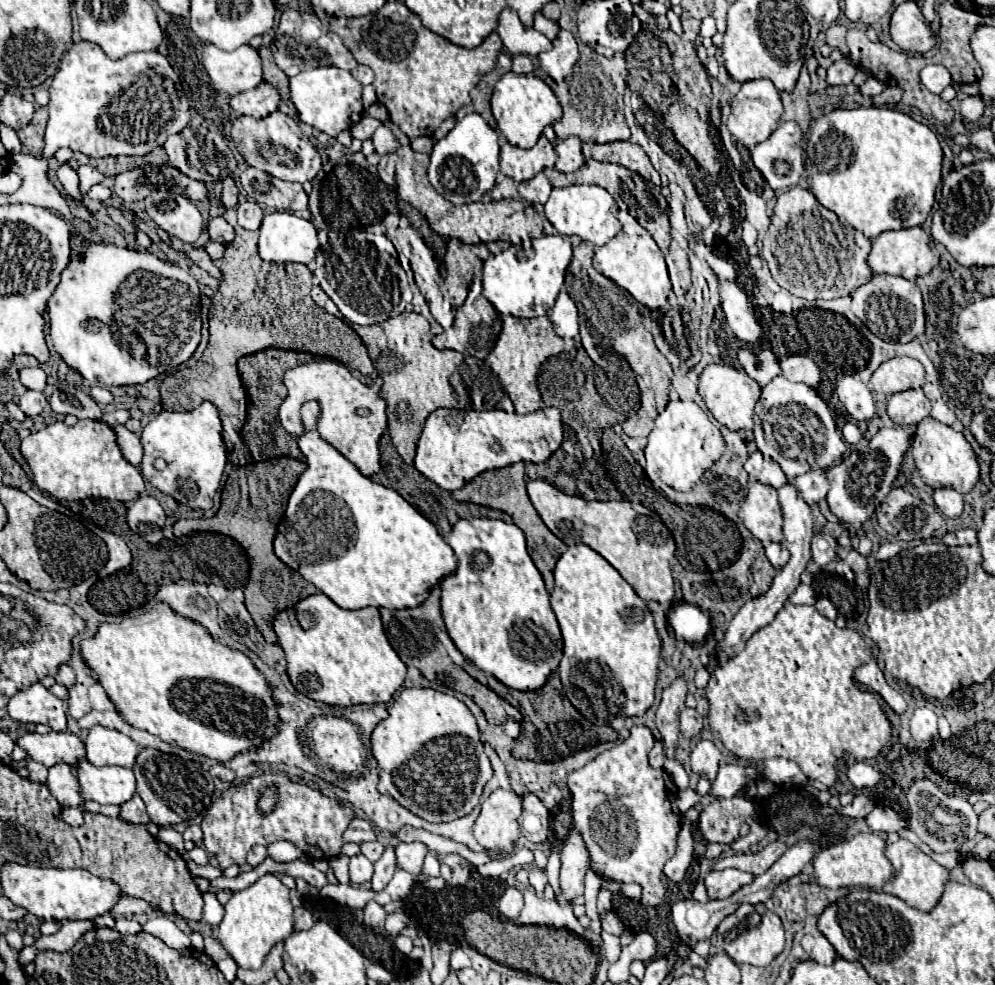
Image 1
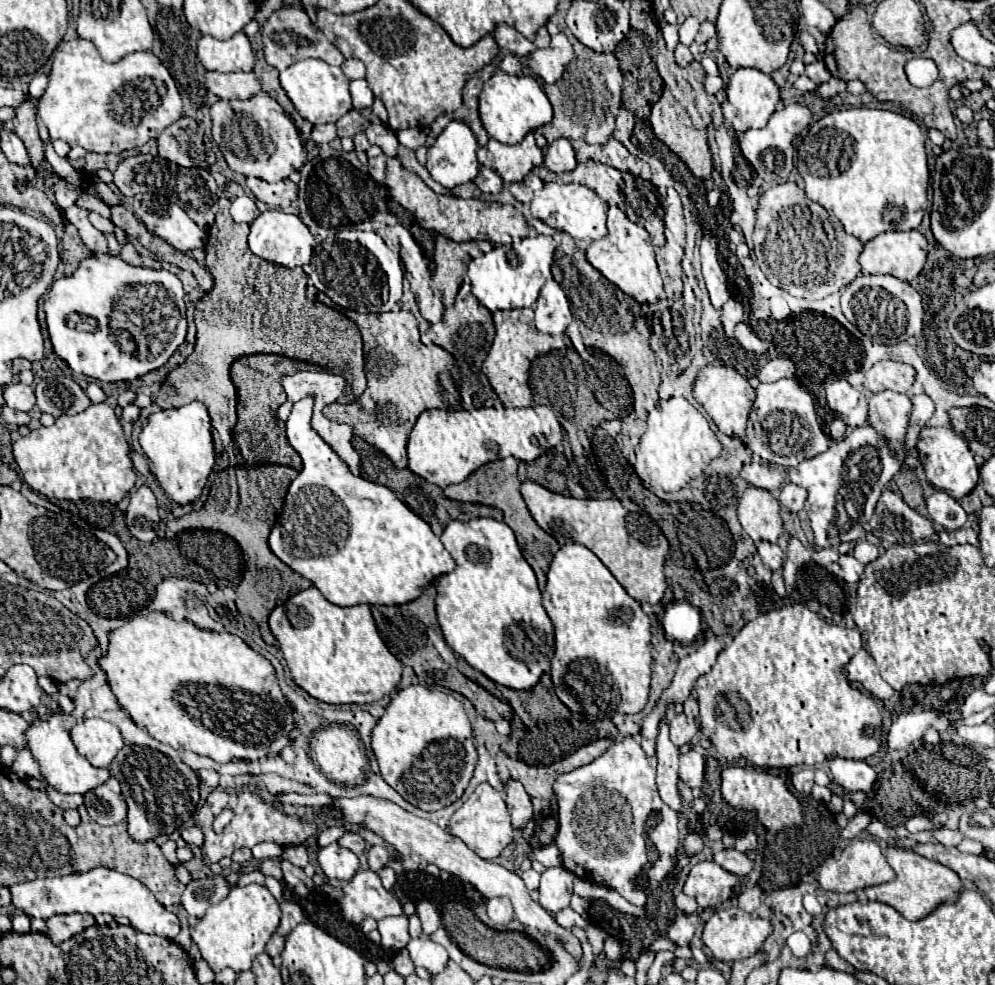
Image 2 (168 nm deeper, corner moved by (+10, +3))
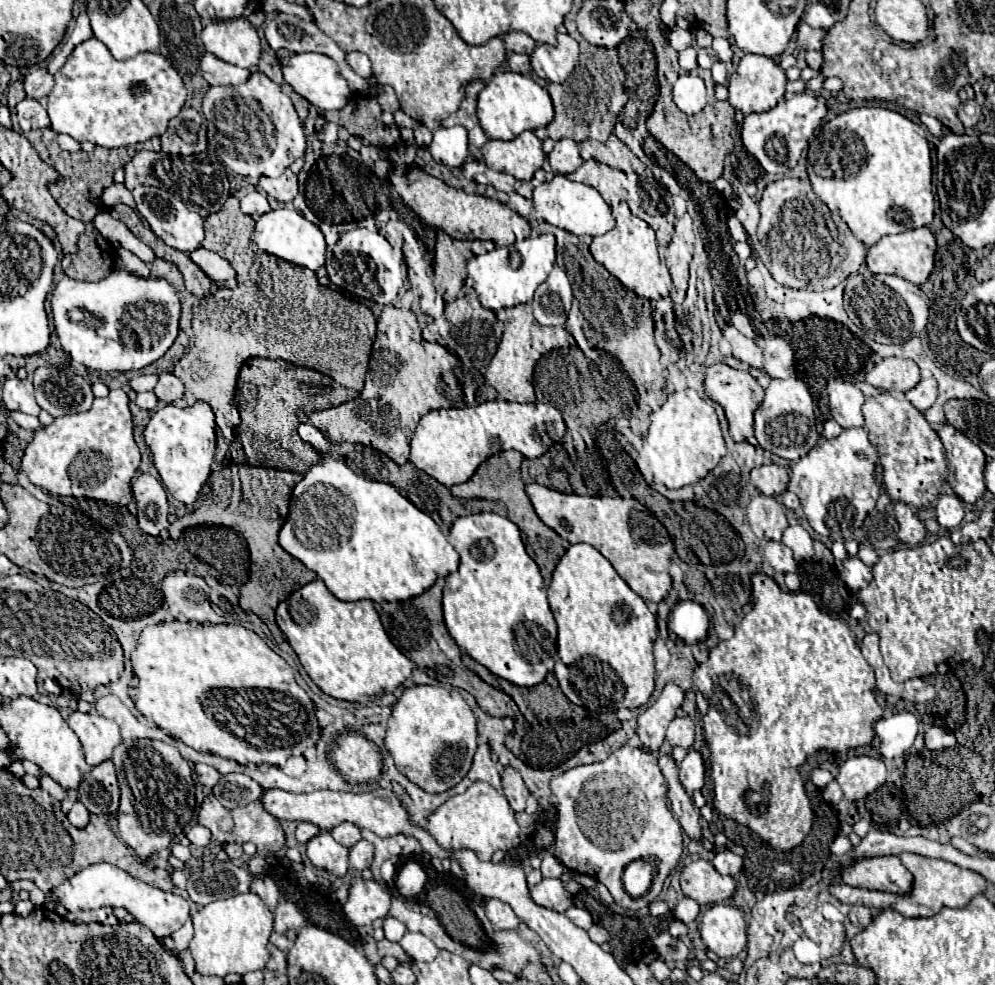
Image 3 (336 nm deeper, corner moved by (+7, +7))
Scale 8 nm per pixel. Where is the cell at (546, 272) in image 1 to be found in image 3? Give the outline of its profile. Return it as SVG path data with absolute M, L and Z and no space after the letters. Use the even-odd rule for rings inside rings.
M539 234L535 238L527 238L521 242L521 250L517 250L521 256L521 262L513 262L511 248L495 248L493 252L487 252L483 256L473 256L467 262L467 272L475 280L473 288L479 296L479 302L489 310L501 310L507 306L517 306L533 300L533 294L541 282L547 280L549 272L555 266L555 236L553 234ZM493 258L501 258L501 264L495 266Z

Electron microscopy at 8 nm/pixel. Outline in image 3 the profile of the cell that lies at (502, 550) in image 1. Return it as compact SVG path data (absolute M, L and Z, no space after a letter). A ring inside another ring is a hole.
M481 512L457 518L451 526L449 542L461 556L457 576L447 576L447 584L443 588L443 616L451 638L473 660L511 684L535 686L543 682L547 672L553 670L555 660L541 644L555 644L557 624L547 604L543 577L539 574L537 564L525 552L519 528L509 518Z

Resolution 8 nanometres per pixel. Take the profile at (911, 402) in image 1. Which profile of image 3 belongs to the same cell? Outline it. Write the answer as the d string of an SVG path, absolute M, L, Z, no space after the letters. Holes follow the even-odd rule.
M881 392L879 396L867 398L863 414L869 440L879 452L887 494L893 500L903 500L917 508L929 508L935 502L947 474L947 458L937 432L927 424L921 412L899 394Z

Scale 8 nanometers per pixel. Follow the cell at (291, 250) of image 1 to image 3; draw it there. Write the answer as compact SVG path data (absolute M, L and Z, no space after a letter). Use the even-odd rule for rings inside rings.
M277 208L277 210L269 210L267 214L263 214L257 220L257 226L255 226L255 242L257 242L259 250L263 250L267 254L273 254L277 258L283 258L291 264L305 266L309 270L317 270L325 264L323 232L313 222L305 220L297 210Z

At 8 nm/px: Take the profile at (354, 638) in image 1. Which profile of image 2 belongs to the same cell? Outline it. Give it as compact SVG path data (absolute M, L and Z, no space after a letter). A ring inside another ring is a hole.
M316 586L298 592L288 602L308 612L306 624L292 622L288 606L282 604L270 614L270 630L284 652L294 682L310 696L328 704L368 704L396 688L402 662L382 642L368 604L340 608L328 602Z

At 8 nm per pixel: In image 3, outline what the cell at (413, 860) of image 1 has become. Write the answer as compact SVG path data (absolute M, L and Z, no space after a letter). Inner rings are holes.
M367 840L357 842L355 846L349 848L349 866L355 870L365 870L373 862L373 844Z

